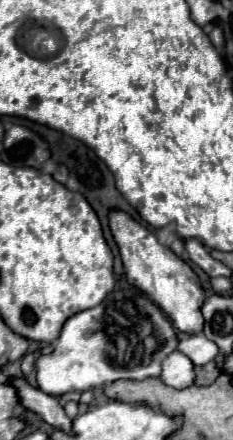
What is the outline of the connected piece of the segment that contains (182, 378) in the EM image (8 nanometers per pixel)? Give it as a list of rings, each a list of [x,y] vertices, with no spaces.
[[[175,351],[173,355],[169,355],[163,363],[163,373],[161,379],[175,387],[175,389],[187,389],[195,385],[195,363],[183,355],[181,351]]]

